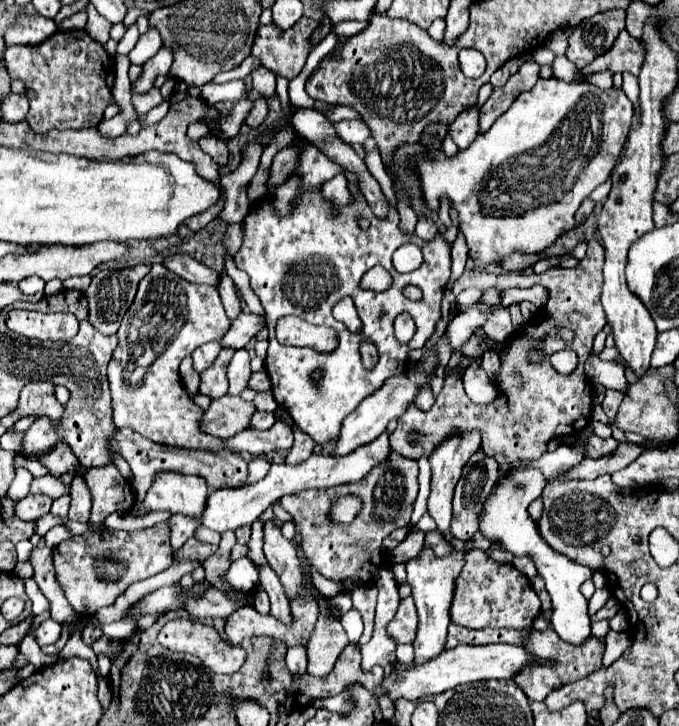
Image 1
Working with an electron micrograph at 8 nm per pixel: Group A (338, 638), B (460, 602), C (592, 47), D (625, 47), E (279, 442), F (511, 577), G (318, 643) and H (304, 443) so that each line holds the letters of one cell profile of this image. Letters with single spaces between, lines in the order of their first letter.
A G
B F
C
D
E
H

